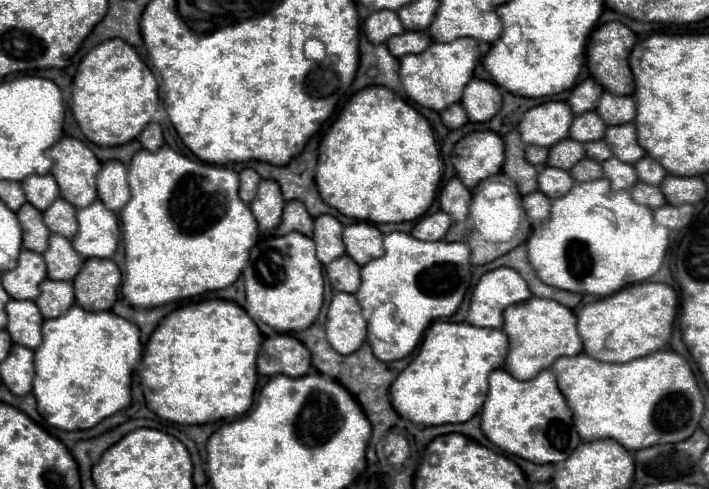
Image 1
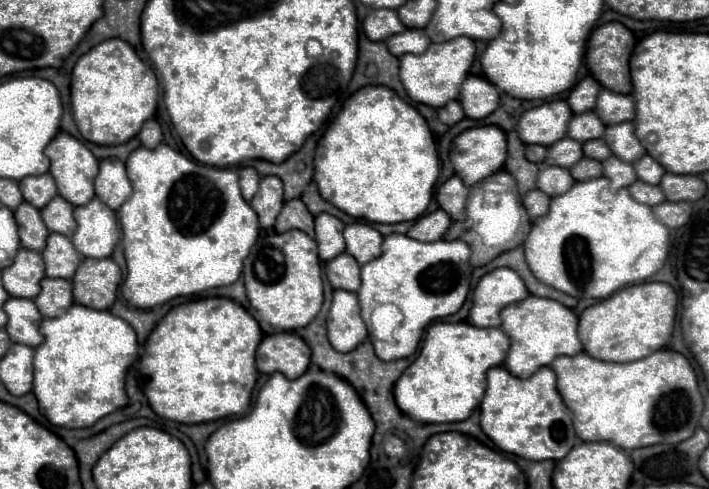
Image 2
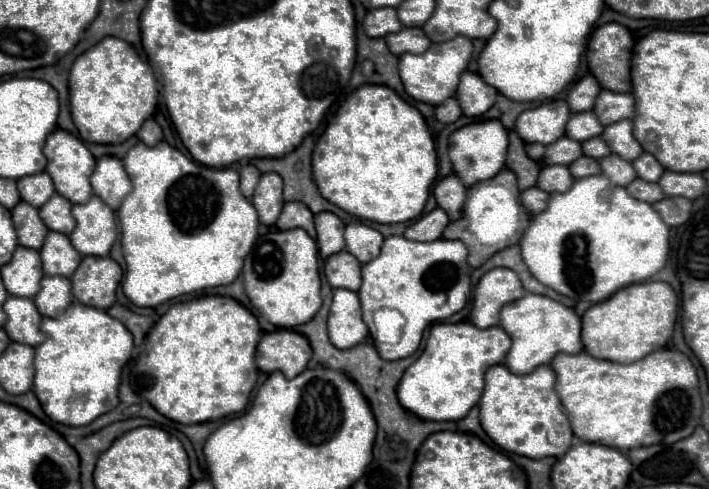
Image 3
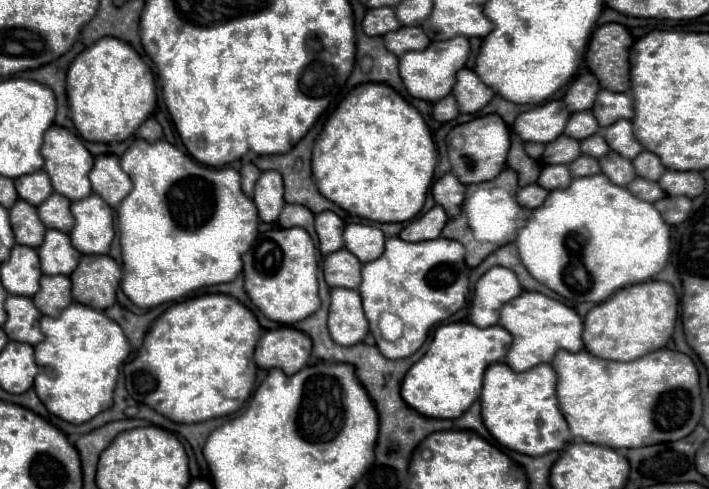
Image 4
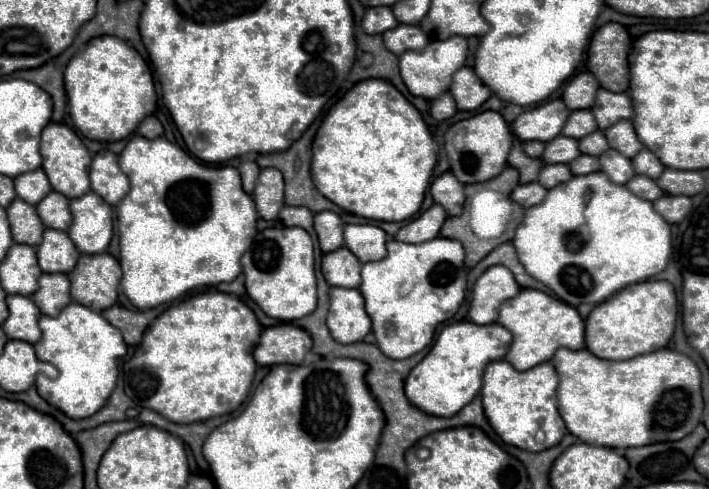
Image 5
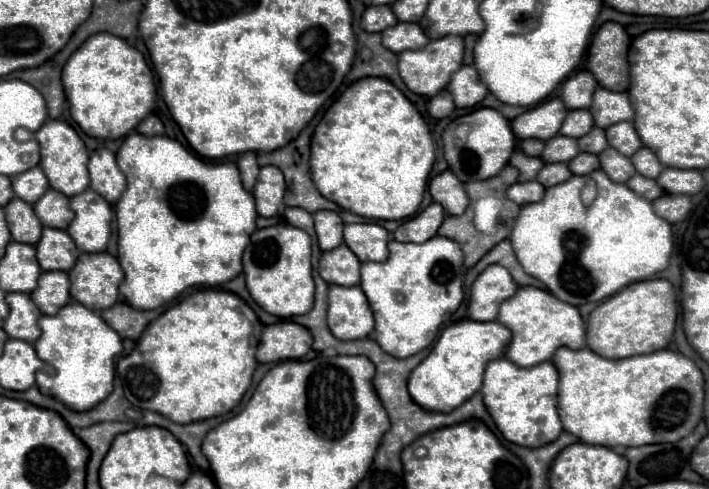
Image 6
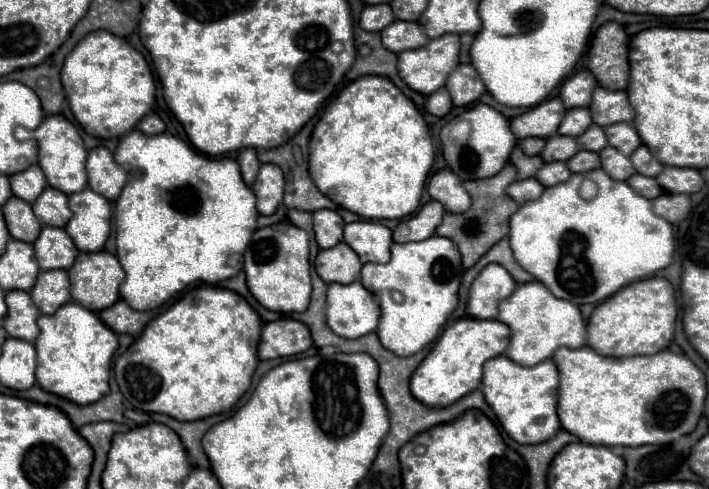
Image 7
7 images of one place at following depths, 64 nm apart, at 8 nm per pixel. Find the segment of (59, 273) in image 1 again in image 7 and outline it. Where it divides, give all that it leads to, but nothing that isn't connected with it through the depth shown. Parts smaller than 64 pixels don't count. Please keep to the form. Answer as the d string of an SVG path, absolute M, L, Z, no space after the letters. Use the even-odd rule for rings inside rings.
M52 226L42 228L38 240L34 242L34 250L42 270L52 270L52 268L68 270L78 256L78 250L72 238L66 234L66 230Z

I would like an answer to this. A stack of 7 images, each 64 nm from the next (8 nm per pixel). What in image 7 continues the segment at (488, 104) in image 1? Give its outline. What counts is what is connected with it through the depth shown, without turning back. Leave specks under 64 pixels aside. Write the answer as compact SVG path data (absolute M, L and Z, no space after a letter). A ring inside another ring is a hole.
M462 64L460 68L456 68L456 72L448 76L446 88L452 96L454 106L470 106L484 92L484 84L472 64Z

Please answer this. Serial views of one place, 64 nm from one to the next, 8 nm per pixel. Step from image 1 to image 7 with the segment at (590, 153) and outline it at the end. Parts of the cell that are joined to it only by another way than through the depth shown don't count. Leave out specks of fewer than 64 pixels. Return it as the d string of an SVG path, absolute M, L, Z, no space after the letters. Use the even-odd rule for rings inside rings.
M592 124L592 128L588 128L588 132L584 132L582 136L576 138L578 148L580 150L592 150L592 152L600 152L606 146L606 134L600 126Z

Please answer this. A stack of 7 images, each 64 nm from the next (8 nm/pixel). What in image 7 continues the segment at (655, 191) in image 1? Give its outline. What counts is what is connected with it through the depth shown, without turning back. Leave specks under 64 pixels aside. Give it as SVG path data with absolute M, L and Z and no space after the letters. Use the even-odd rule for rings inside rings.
M634 174L634 176L630 176L626 182L628 182L628 186L630 186L634 192L638 192L640 196L644 196L644 198L648 198L648 200L658 198L658 196L664 192L664 190L656 184L654 178L648 178L648 176L642 176L642 174Z

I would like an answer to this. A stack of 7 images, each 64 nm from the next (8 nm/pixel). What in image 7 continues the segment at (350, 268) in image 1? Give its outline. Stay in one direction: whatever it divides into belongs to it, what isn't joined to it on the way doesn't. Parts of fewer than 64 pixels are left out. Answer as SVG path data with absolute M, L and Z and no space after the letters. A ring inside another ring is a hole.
M340 242L336 248L320 250L316 258L316 272L326 284L332 284L332 282L352 284L358 280L360 268L362 268L360 258L344 242Z

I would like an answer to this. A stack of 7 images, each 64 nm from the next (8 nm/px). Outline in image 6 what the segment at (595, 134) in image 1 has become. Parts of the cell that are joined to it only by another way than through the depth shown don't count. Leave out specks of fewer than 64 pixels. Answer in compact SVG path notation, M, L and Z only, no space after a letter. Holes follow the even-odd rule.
M570 110L564 120L564 128L560 128L560 134L580 138L580 136L588 134L592 130L592 126L594 126L594 120L592 120L590 110L576 110L576 112Z

